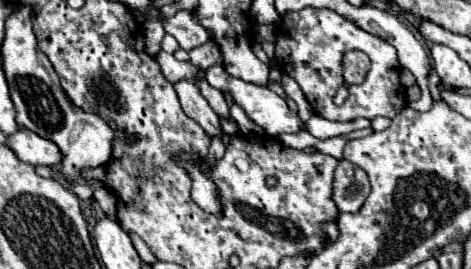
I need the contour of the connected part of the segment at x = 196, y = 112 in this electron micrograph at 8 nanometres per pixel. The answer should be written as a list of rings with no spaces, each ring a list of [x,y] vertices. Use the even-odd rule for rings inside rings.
[[[179,81],[175,85],[175,91],[179,95],[185,115],[195,119],[201,125],[201,129],[205,129],[205,133],[209,137],[219,137],[221,135],[219,115],[209,107],[205,97],[201,97],[201,91],[197,89],[197,85],[193,85],[189,81]]]

